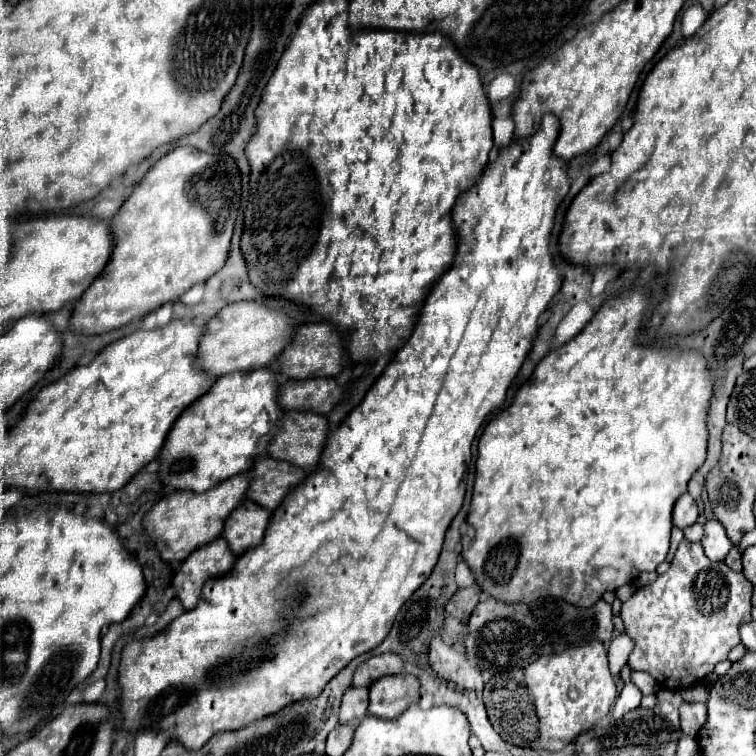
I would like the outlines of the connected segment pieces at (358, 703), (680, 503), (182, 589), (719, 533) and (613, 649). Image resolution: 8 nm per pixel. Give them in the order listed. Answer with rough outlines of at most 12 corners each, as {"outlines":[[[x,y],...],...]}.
{"outlines":[[[349,687],[339,723],[359,725],[367,717],[369,691]],[[683,493],[673,507],[673,525],[685,529],[697,521],[697,503]],[[223,537],[195,549],[173,577],[185,609],[199,601],[207,579],[233,567]],[[711,519],[703,527],[703,549],[711,561],[731,551],[723,525]],[[625,633],[609,645],[609,667],[613,675],[627,665],[633,641]]]}

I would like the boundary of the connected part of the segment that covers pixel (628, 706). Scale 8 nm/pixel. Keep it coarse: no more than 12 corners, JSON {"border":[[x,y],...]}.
{"border":[[627,683],[619,693],[613,711],[615,719],[637,709],[641,691]]}

